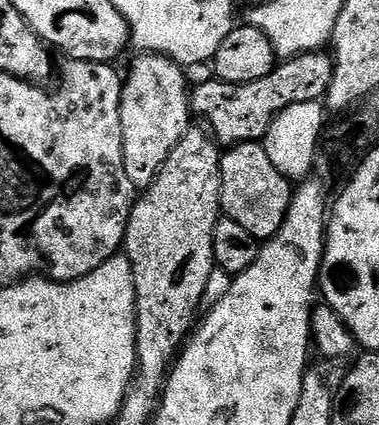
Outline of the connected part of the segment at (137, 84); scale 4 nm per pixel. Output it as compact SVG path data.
M142 53L130 68L121 88L121 123L123 124L123 152L127 176L131 176L134 187L144 188L157 179L167 156L179 144L181 137L191 129L191 86L185 83L186 71L178 62L164 58L161 54Z

